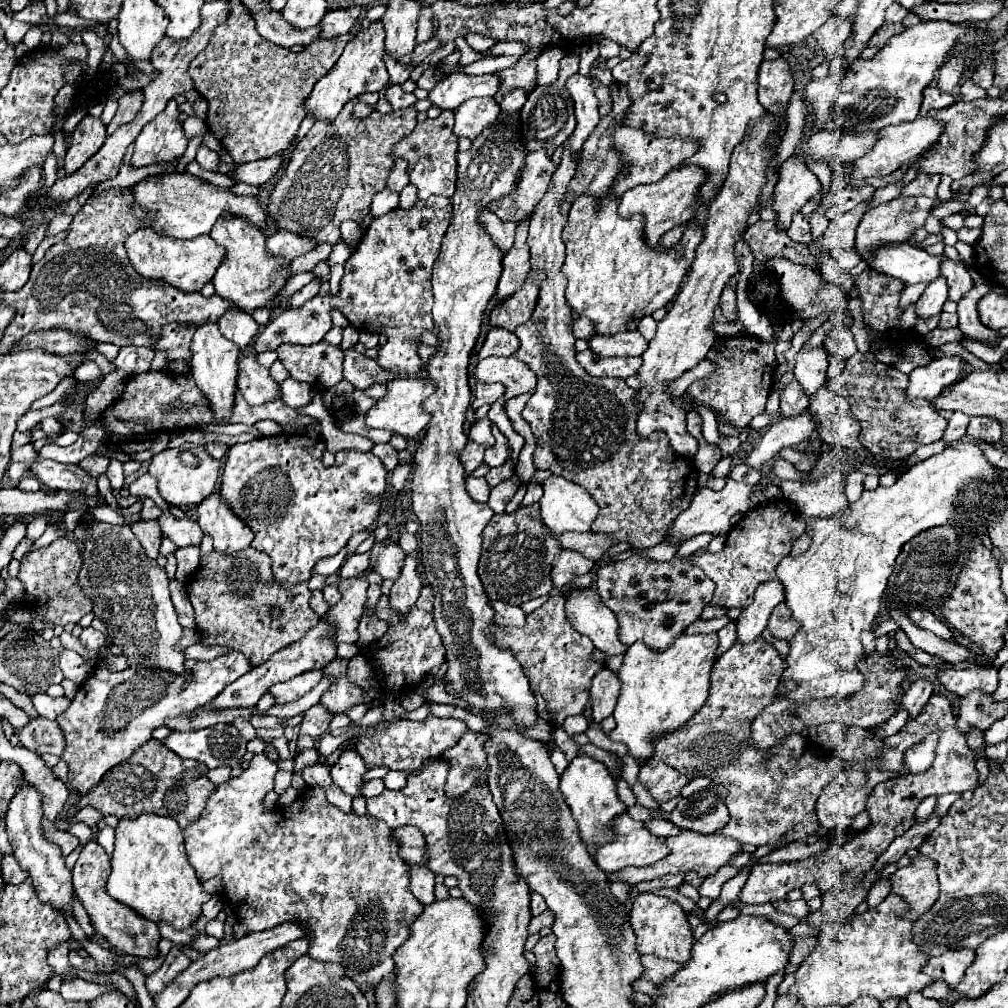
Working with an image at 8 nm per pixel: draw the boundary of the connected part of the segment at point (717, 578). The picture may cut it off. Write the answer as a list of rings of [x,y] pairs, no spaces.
[[[786,500],[768,502],[750,510],[726,536],[726,546],[718,554],[692,554],[692,562],[716,584],[712,606],[746,608],[752,602],[754,590],[766,580],[776,580],[776,566],[790,554],[796,538],[806,530],[806,524],[796,518],[796,510]]]

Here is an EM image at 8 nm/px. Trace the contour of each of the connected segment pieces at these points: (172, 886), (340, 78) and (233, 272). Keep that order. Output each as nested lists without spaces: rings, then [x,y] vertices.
[[[144,812],[136,818],[120,818],[114,832],[116,840],[110,858],[112,872],[106,892],[156,924],[164,920],[176,930],[188,928],[202,914],[202,904],[212,896],[202,888],[194,868],[188,864],[184,836],[178,822]]]
[[[382,20],[372,22],[370,28],[360,28],[356,32],[356,36],[346,44],[346,48],[344,48],[342,56],[338,58],[338,62],[334,64],[334,68],[316,82],[310,98],[306,100],[306,112],[308,114],[312,112],[316,116],[316,120],[334,120],[348,100],[352,100],[364,92],[380,92],[388,84],[388,72],[386,72],[386,64],[382,60],[384,36],[386,34],[384,34]]]
[[[228,216],[220,218],[210,236],[216,244],[226,248],[226,258],[212,280],[216,294],[224,300],[230,300],[234,308],[244,314],[254,314],[254,310],[258,308],[274,306],[274,298],[290,278],[290,262],[266,252],[266,234],[254,230],[254,226],[250,226],[242,218],[234,220],[234,216]]]

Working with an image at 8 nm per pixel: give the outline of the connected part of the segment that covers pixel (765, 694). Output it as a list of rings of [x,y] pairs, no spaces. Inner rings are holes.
[[[758,638],[758,642],[752,642],[752,644],[734,642],[734,646],[726,650],[712,668],[710,696],[704,702],[704,706],[682,726],[682,730],[678,728],[672,734],[664,734],[656,738],[654,742],[652,758],[666,762],[668,766],[672,766],[684,776],[692,776],[692,778],[704,776],[704,778],[710,778],[712,782],[720,782],[728,786],[726,804],[730,810],[730,822],[720,830],[720,834],[734,838],[742,844],[778,848],[790,842],[802,842],[808,836],[812,836],[820,826],[814,804],[828,782],[836,780],[838,774],[846,774],[846,778],[840,778],[844,786],[864,784],[864,772],[858,760],[842,760],[840,756],[834,756],[834,754],[820,756],[820,750],[802,734],[794,732],[768,750],[756,750],[750,744],[750,724],[764,706],[774,702],[774,694],[776,694],[776,686],[782,670],[784,670],[784,664],[780,654],[762,638]]]

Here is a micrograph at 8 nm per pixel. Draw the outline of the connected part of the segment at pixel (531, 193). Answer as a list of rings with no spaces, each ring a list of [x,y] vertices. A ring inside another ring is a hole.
[[[536,150],[526,156],[526,166],[522,170],[522,178],[518,182],[518,190],[514,198],[506,198],[502,202],[494,202],[490,210],[502,220],[520,222],[534,212],[534,206],[544,198],[546,186],[556,170],[556,164],[546,154],[546,150]]]

